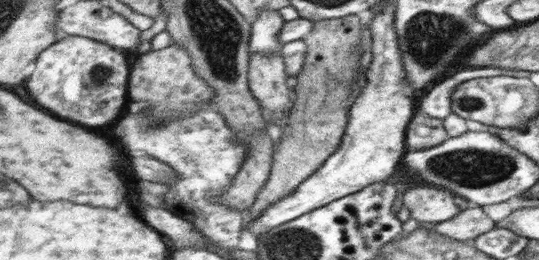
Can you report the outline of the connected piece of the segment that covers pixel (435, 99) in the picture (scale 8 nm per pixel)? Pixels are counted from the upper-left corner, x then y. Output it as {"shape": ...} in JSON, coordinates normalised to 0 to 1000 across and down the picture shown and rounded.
{"shape":[[[852,265],[837,292],[826,292],[822,308],[811,315],[796,354],[788,354],[788,369],[781,373],[781,412],[776,419],[777,435],[807,450],[807,458],[826,458],[837,442],[837,362],[840,338],[848,338],[852,323],[866,312],[866,265]]]}

